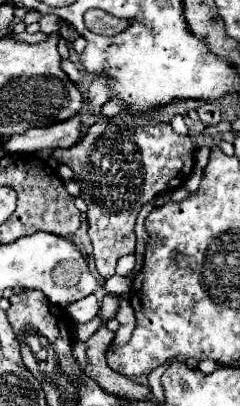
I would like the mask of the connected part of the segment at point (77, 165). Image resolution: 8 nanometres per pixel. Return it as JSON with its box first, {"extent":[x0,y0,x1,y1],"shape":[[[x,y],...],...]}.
{"extent":[54,119,194,279],"shape":[[[102,119],[88,129],[88,135],[70,149],[56,149],[54,157],[62,159],[76,175],[82,189],[82,199],[88,205],[88,235],[94,245],[96,269],[104,279],[110,279],[116,269],[116,261],[124,255],[134,253],[136,235],[136,215],[146,201],[152,201],[156,195],[182,187],[192,169],[194,169],[194,145],[188,135],[176,135],[170,125],[142,127],[142,129],[124,129],[114,125],[112,119]]]}

